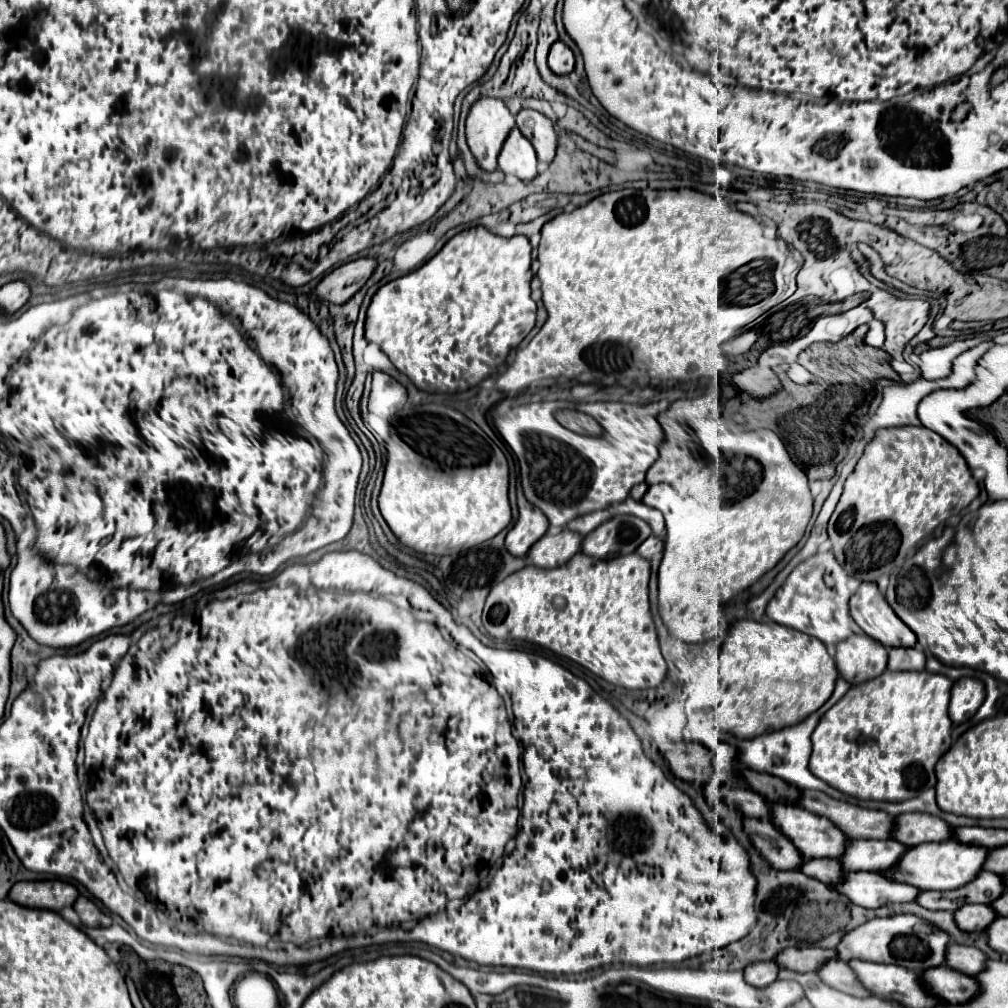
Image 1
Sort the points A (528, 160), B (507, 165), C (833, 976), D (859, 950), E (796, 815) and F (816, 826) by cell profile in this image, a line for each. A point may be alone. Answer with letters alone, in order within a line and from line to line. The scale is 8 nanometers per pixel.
A B
C
D
E F

